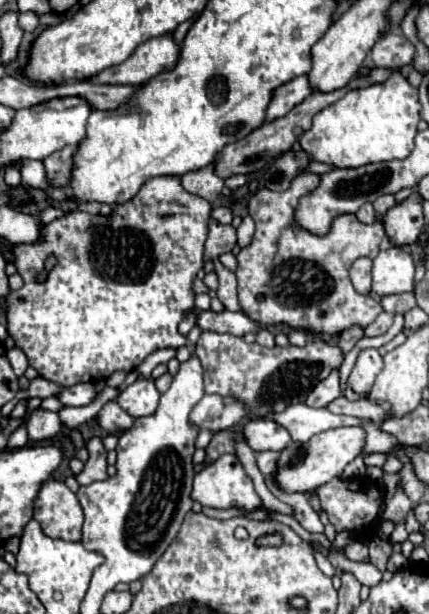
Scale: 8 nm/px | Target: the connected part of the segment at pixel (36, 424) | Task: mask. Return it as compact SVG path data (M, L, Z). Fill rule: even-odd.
M35 409L27 421L27 433L31 441L51 439L59 433L59 427L61 427L59 415L53 411L43 411L43 409Z

